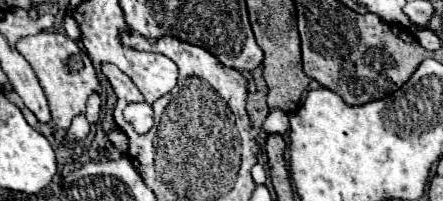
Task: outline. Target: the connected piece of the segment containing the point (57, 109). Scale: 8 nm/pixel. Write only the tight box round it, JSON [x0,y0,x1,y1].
[18,31,100,129]

